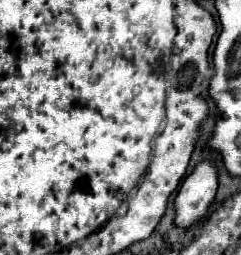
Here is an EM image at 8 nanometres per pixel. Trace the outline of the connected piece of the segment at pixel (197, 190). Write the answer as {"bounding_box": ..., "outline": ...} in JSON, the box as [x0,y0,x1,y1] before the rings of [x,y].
{"bounding_box":[174,162,218,228],"outline":[[[200,162],[190,176],[182,182],[178,188],[178,194],[174,198],[174,208],[176,208],[176,226],[180,228],[190,228],[198,224],[208,208],[214,202],[218,188],[218,172],[210,162]]]}

